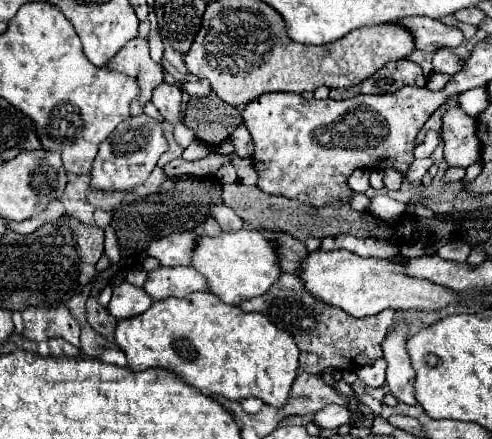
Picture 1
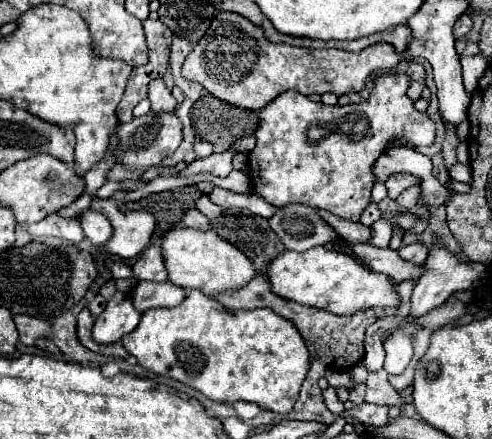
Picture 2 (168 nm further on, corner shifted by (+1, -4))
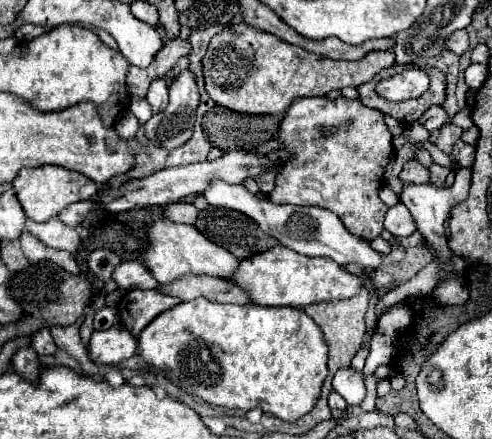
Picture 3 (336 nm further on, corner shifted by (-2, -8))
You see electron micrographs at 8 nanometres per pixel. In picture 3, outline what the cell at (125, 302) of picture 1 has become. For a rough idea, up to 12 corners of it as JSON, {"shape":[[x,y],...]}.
{"shape":[[118,324],[88,342],[94,364],[114,366],[136,350],[136,338]]}

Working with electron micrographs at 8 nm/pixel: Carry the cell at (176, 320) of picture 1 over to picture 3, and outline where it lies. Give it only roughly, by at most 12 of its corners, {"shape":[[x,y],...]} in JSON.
{"shape":[[182,302],[138,338],[212,406],[308,414],[328,344],[300,308]]}

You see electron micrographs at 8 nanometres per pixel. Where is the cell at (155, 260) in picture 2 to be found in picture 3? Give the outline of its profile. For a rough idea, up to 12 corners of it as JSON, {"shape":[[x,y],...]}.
{"shape":[[138,260],[112,272],[120,290],[154,290],[158,282]]}

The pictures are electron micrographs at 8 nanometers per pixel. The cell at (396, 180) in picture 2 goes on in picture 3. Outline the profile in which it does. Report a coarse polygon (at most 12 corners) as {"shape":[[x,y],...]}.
{"shape":[[418,160],[404,164],[402,182],[428,184],[430,172]]}

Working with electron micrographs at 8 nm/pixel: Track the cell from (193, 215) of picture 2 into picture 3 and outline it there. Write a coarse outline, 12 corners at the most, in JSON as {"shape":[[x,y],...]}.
{"shape":[[188,202],[164,206],[172,222],[194,224],[198,210]]}

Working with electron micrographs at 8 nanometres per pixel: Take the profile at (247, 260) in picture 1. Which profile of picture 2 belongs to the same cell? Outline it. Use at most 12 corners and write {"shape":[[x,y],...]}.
{"shape":[[215,232],[163,236],[169,280],[205,296],[235,292],[257,270]]}

